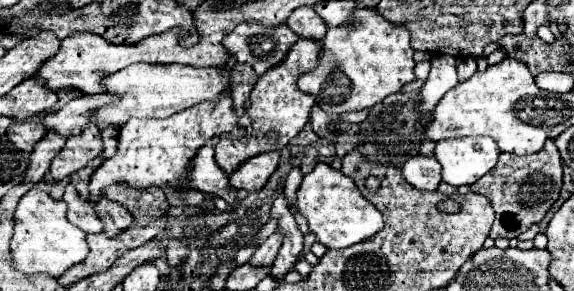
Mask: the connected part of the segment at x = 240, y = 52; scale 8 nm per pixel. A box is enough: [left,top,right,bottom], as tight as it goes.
[222,21,300,75]

